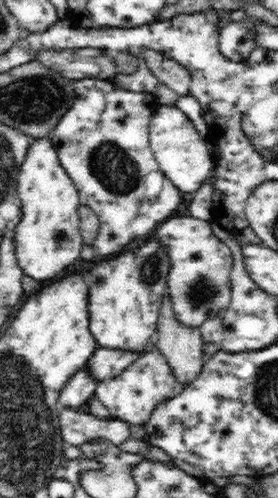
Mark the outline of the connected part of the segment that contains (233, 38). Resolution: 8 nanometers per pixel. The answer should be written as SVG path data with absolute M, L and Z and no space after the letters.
M230 21L220 29L218 47L228 60L242 62L254 50L255 40L253 40L248 26Z

